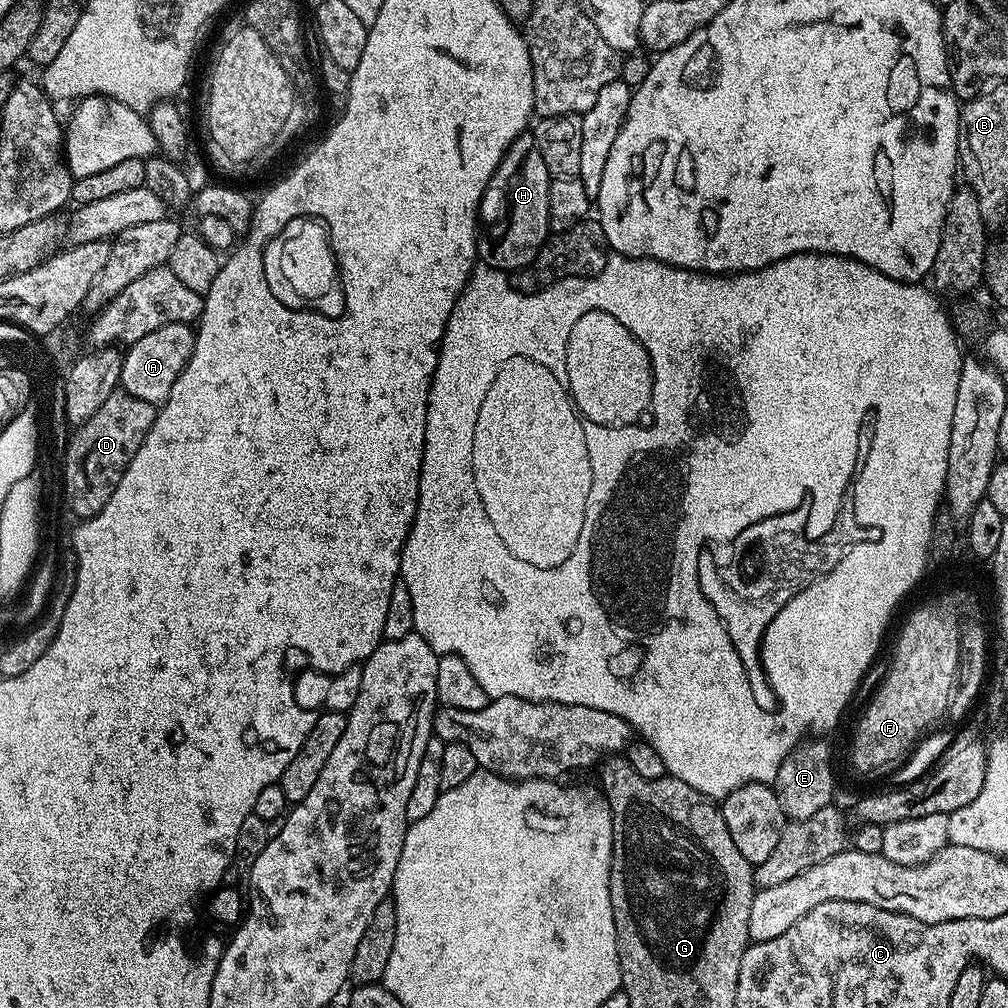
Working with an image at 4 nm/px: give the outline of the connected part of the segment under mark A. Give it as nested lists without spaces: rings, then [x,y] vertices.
[[[167,324],[158,326],[158,330],[153,330],[151,334],[146,334],[146,338],[138,338],[138,342],[127,345],[122,362],[122,374],[120,375],[120,388],[129,392],[134,398],[142,398],[142,402],[150,402],[157,406],[162,406],[170,398],[170,392],[174,390],[174,382],[178,382],[178,374],[194,354],[194,342],[196,334],[192,324]]]

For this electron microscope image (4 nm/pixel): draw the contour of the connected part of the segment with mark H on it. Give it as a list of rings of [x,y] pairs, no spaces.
[[[532,134],[519,136],[506,150],[498,170],[490,178],[490,182],[484,191],[484,197],[480,203],[479,219],[488,227],[488,249],[483,249],[483,263],[491,268],[497,268],[500,272],[515,274],[522,268],[529,268],[538,258],[542,246],[547,242],[550,229],[550,186],[553,177],[548,175],[546,162],[542,162],[542,154],[536,145],[536,137]]]

